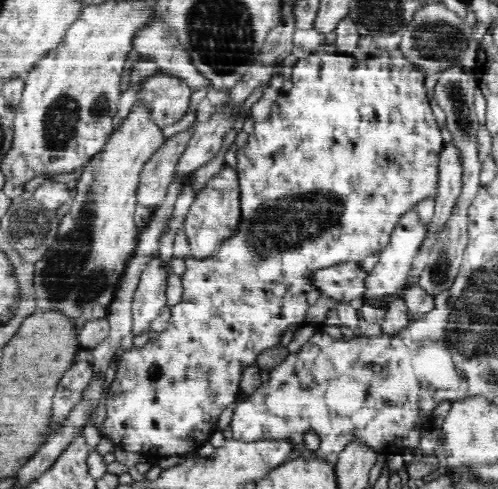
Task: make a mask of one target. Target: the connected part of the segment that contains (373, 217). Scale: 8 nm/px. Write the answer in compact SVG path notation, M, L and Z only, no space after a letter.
M322 44L314 49L309 56L297 58L296 63L292 67L291 76L293 87L287 93L282 93L278 100L274 102L270 115L267 119L255 123L254 131L249 134L246 144L244 144L242 148L238 148L238 151L236 152L236 158L238 159L238 169L236 172L239 181L240 194L240 196L238 196L238 199L240 199L240 221L237 222L236 229L232 229L232 232L228 232L228 236L226 236L226 238L222 238L222 242L220 242L220 246L216 248L216 252L206 253L204 256L195 256L195 253L193 253L182 259L184 261L184 272L180 274L180 278L182 280L182 287L184 287L184 290L182 290L182 298L180 298L180 302L171 306L169 325L161 333L154 335L152 339L148 340L141 349L133 348L130 352L126 352L126 354L122 357L122 360L118 363L115 378L111 384L110 391L107 394L107 419L104 423L103 432L104 436L109 436L116 445L122 446L122 448L124 448L124 450L128 450L128 452L144 452L146 456L154 456L154 454L162 454L162 456L185 456L188 453L198 451L200 445L202 445L204 441L208 441L210 435L218 430L218 420L220 420L220 414L222 414L224 410L228 410L234 402L240 402L240 400L244 397L242 390L240 389L240 382L242 382L242 374L244 374L244 370L246 370L246 368L250 368L250 366L256 366L258 364L258 356L260 356L262 352L266 352L271 348L280 346L282 344L282 336L284 336L288 330L295 329L298 325L303 324L306 310L317 303L316 300L320 295L318 286L316 285L316 274L324 269L334 266L335 264L356 260L362 261L375 251L380 252L380 250L384 248L384 244L388 242L390 232L392 232L392 229L395 228L395 223L398 221L401 214L407 212L410 208L416 207L420 200L429 196L436 197L437 195L439 158L442 153L442 149L444 149L444 143L441 138L438 123L436 123L429 101L426 98L427 90L423 85L425 74L403 57L400 50L397 49L393 53L380 56L363 57L360 55L341 54L338 52L329 54L326 51L326 48L324 48L324 44Z

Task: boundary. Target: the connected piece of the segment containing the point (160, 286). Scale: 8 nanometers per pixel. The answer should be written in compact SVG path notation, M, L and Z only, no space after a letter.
M158 258L150 261L142 271L140 279L130 302L130 313L132 313L132 328L130 334L142 336L142 334L153 334L152 322L158 318L160 309L166 304L167 276Z

